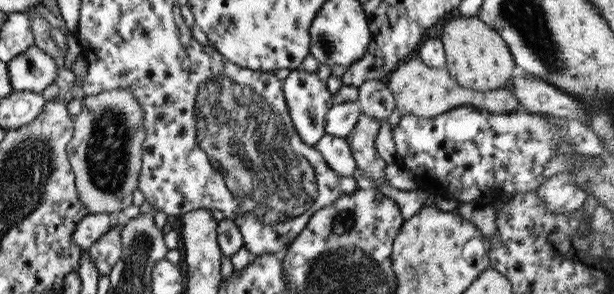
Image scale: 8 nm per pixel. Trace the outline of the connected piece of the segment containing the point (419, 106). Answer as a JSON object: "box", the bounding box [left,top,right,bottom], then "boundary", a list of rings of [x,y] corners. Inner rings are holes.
{"box":[386,55,522,118],"boundary":[[[415,55],[400,64],[386,82],[392,90],[395,105],[398,107],[400,115],[433,118],[435,115],[446,113],[458,106],[474,106],[496,115],[522,111],[521,103],[506,87],[488,92],[462,87],[454,77],[449,75],[446,67],[428,67]]]}

